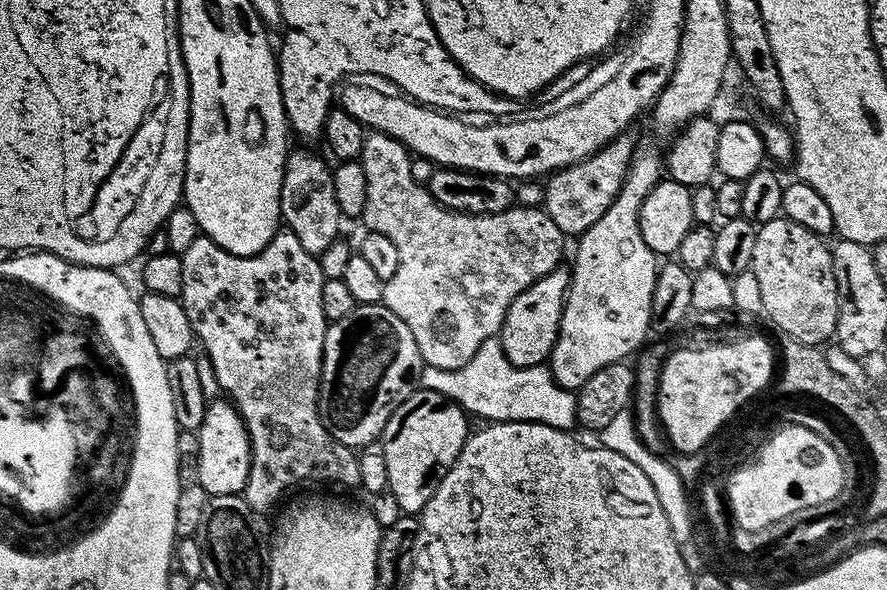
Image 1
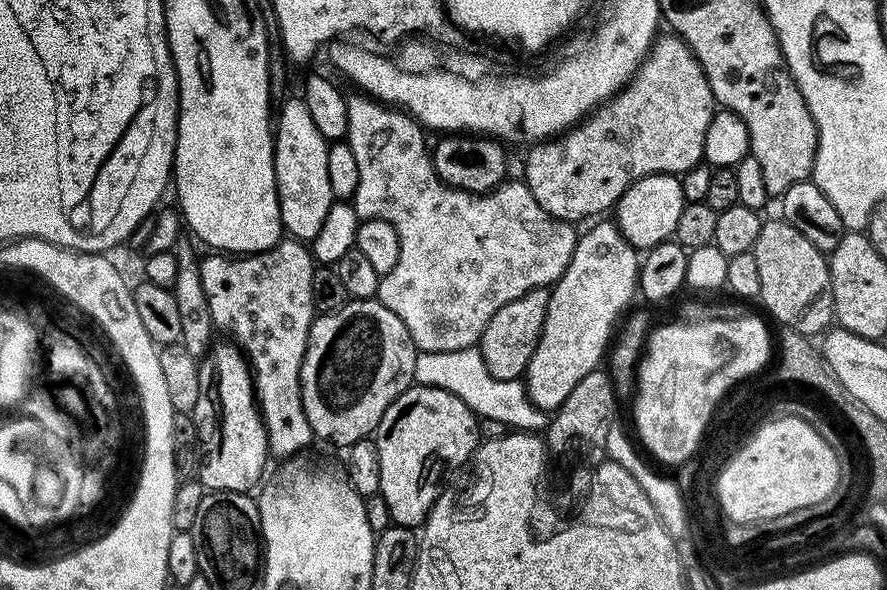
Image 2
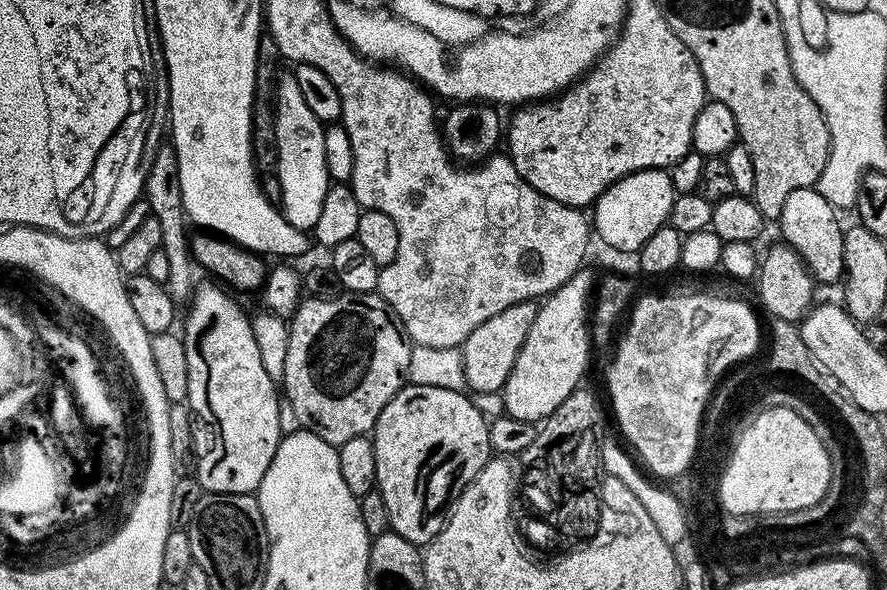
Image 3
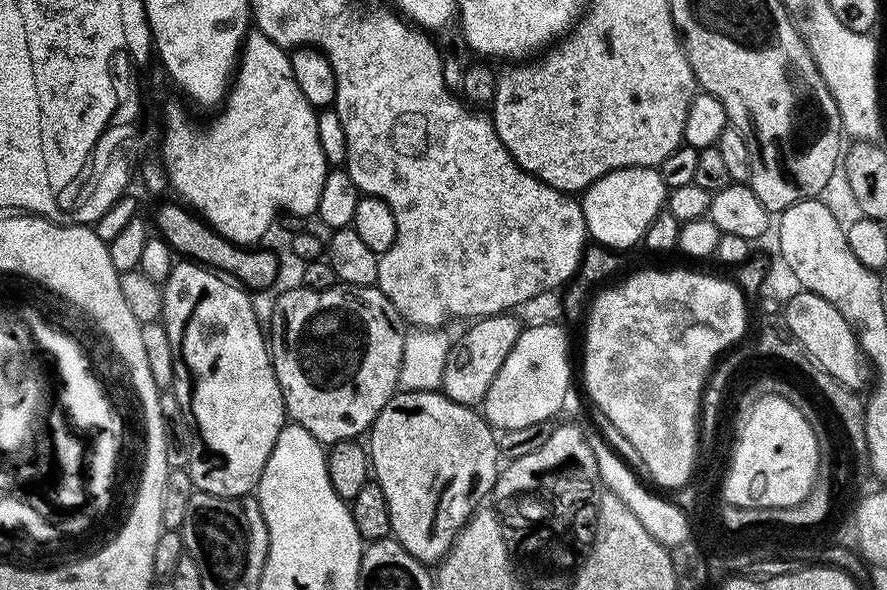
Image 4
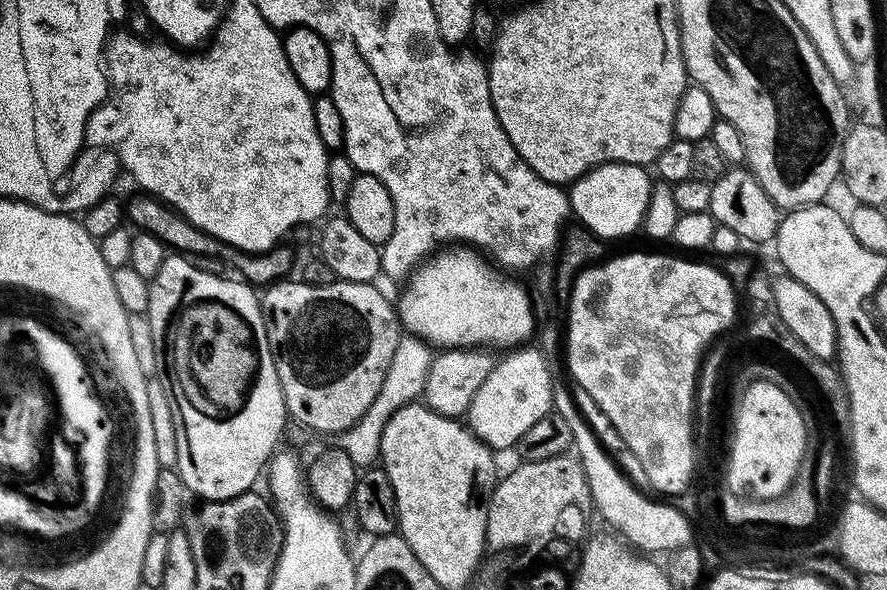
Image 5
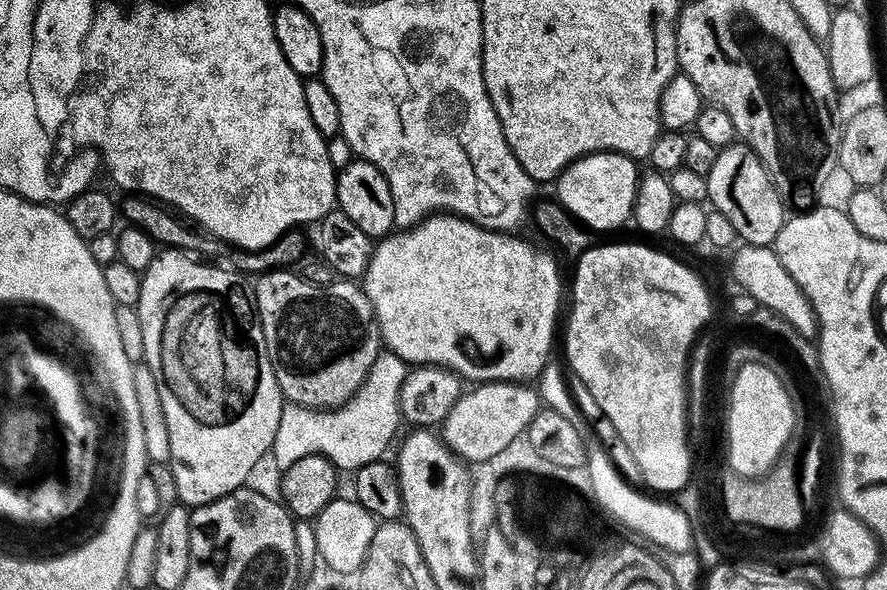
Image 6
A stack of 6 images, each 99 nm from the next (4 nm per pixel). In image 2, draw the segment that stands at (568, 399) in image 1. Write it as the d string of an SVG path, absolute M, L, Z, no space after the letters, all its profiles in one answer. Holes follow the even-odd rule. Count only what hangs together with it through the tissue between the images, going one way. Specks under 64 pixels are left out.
M473 346L449 352L420 352L414 362L416 384L425 384L446 390L476 413L477 417L493 419L507 425L509 429L540 434L549 424L549 413L534 406L528 390L520 380L499 380L490 374L479 347Z

